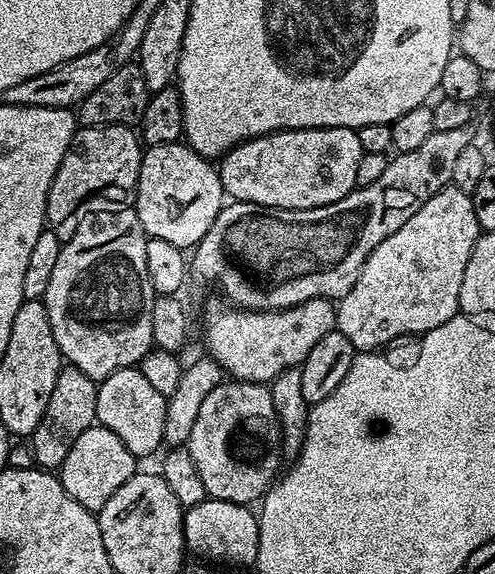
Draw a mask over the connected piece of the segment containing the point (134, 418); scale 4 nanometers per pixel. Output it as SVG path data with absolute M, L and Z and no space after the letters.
M124 367L97 383L97 423L111 429L111 433L115 433L115 437L119 437L133 455L153 455L157 450L160 452L165 443L163 421L167 421L166 398L159 389L149 384L140 369Z

